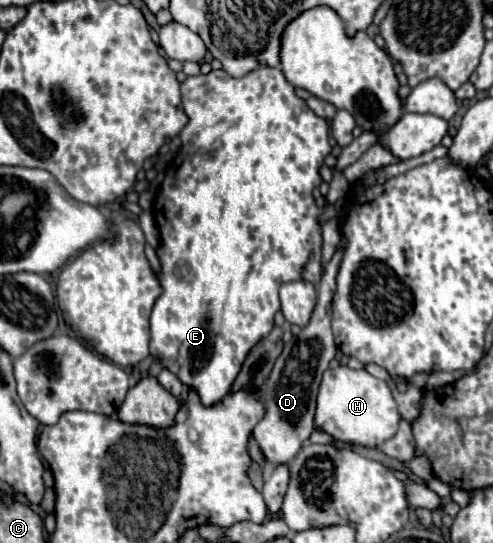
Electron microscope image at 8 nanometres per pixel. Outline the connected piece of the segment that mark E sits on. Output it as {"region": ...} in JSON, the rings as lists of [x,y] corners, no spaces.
{"region":[[[280,67],[272,69],[254,69],[252,73],[234,79],[226,71],[210,71],[208,75],[196,75],[188,77],[182,85],[182,105],[188,115],[188,125],[180,131],[182,139],[182,149],[174,157],[174,161],[168,165],[166,177],[162,181],[160,193],[156,195],[154,203],[154,219],[160,229],[160,247],[158,247],[158,257],[162,263],[162,273],[158,275],[162,283],[162,295],[156,299],[152,315],[150,315],[150,329],[152,329],[152,339],[150,339],[150,355],[154,361],[158,361],[164,369],[172,371],[182,385],[188,389],[194,389],[200,395],[200,403],[204,407],[218,405],[224,395],[228,395],[228,389],[232,387],[232,381],[240,373],[240,367],[260,337],[266,337],[272,327],[274,327],[274,315],[280,311],[280,299],[278,299],[278,289],[286,281],[296,281],[296,279],[310,279],[310,283],[318,283],[322,275],[322,265],[320,265],[320,251],[322,251],[322,235],[320,235],[320,223],[318,223],[318,207],[314,203],[312,191],[322,183],[320,179],[320,165],[324,163],[324,157],[330,153],[330,143],[328,143],[328,123],[326,119],[318,117],[304,99],[298,99],[294,95],[294,87],[286,81],[284,73]]]}

